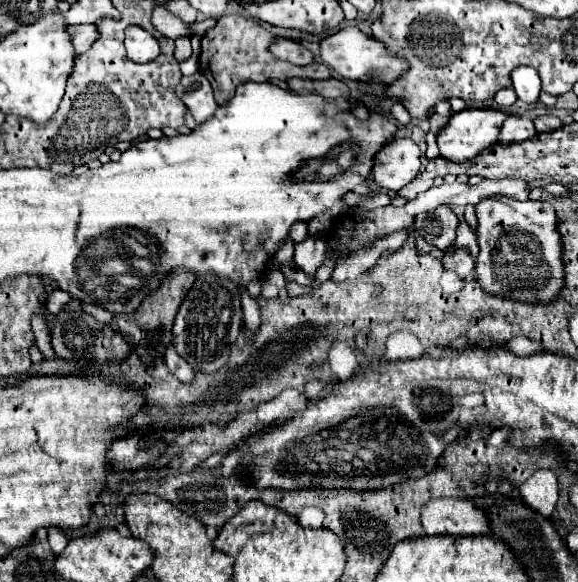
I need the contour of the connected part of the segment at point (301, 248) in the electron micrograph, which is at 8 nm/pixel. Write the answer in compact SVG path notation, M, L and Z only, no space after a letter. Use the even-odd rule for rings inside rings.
M306 237L304 241L294 245L294 263L310 277L314 279L316 269L322 265L326 257L328 241L324 237Z

